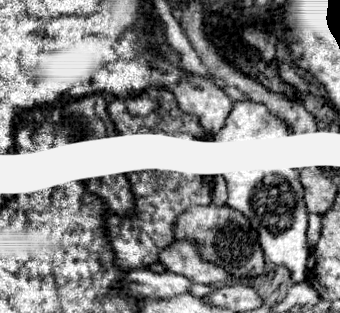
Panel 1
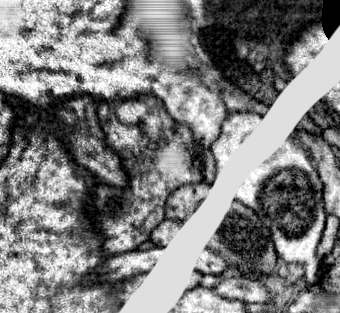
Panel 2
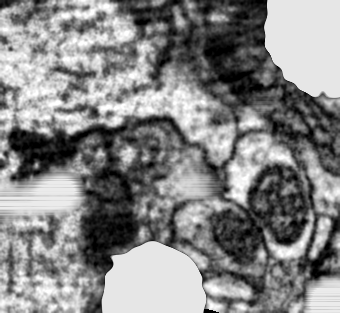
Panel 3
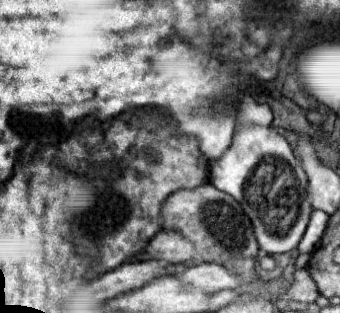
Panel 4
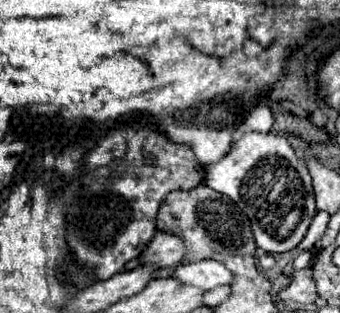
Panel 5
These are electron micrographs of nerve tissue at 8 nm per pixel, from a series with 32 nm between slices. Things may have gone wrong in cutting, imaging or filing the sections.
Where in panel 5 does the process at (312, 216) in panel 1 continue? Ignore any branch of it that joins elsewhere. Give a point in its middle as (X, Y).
(320, 225)

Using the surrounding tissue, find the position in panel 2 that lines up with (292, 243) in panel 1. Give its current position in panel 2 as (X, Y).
(307, 244)

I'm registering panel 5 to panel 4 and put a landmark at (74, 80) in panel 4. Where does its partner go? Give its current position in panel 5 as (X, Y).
(72, 80)

